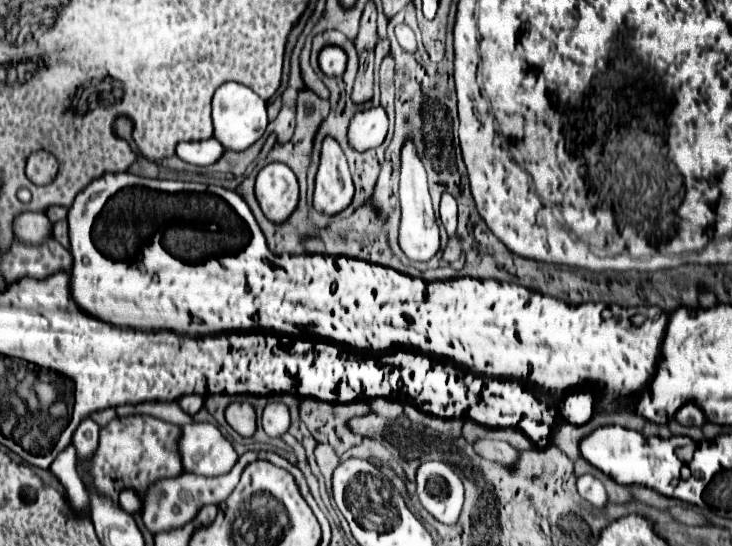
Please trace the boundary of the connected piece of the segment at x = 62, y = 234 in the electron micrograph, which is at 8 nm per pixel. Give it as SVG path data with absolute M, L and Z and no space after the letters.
M58 221L54 223L54 239L68 249L68 223L66 221Z

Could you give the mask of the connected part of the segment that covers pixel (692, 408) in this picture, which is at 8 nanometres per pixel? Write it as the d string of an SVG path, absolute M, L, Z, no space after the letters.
M692 401L684 403L684 407L678 409L676 419L680 425L688 425L688 427L702 427L706 423L706 415L704 411L698 407L698 403L694 405Z

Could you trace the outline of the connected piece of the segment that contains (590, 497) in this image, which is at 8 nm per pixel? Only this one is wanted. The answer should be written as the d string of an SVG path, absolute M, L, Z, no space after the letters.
M592 475L578 477L578 493L582 499L586 499L590 505L594 505L598 509L606 507L606 503L608 503L608 495L606 495L602 481Z

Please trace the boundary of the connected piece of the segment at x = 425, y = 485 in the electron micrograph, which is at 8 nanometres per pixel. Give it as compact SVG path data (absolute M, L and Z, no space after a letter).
M426 461L416 469L416 495L420 505L440 523L458 521L464 487L460 477L444 461Z

